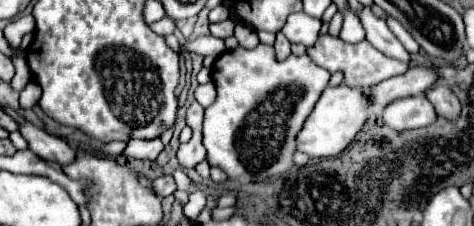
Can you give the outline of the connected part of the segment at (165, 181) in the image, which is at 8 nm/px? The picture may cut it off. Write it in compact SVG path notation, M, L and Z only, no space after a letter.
M161 176L154 179L151 187L154 189L155 194L161 198L171 195L177 189L172 176Z

